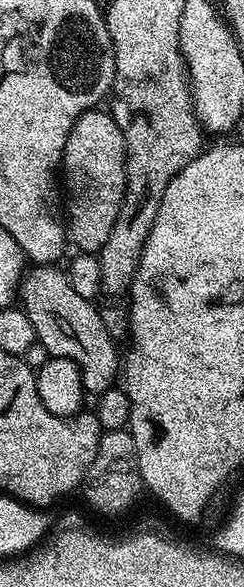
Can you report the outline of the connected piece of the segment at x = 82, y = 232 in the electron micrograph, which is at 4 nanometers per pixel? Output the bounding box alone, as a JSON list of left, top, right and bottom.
[60,110,126,253]

